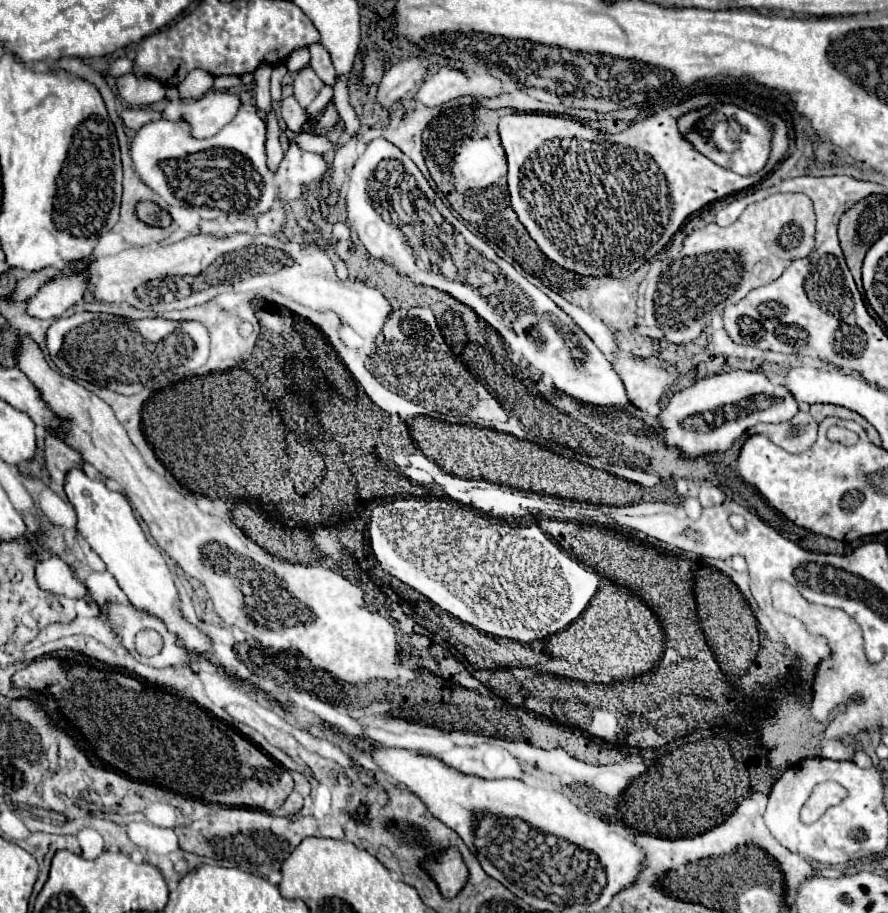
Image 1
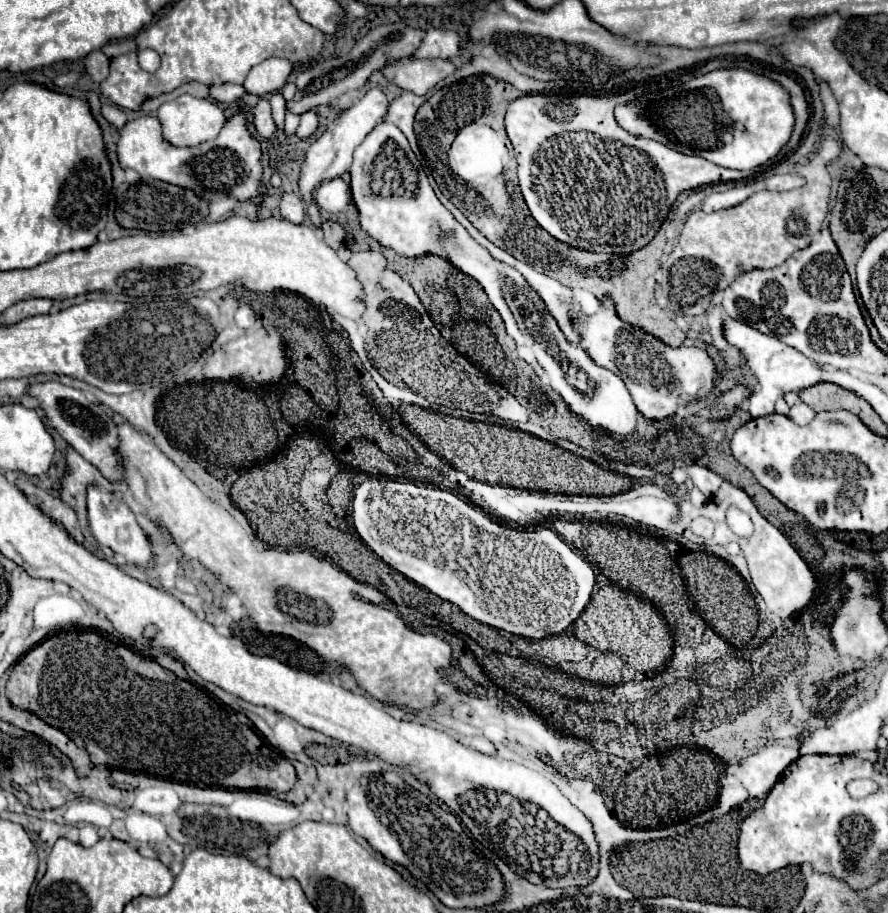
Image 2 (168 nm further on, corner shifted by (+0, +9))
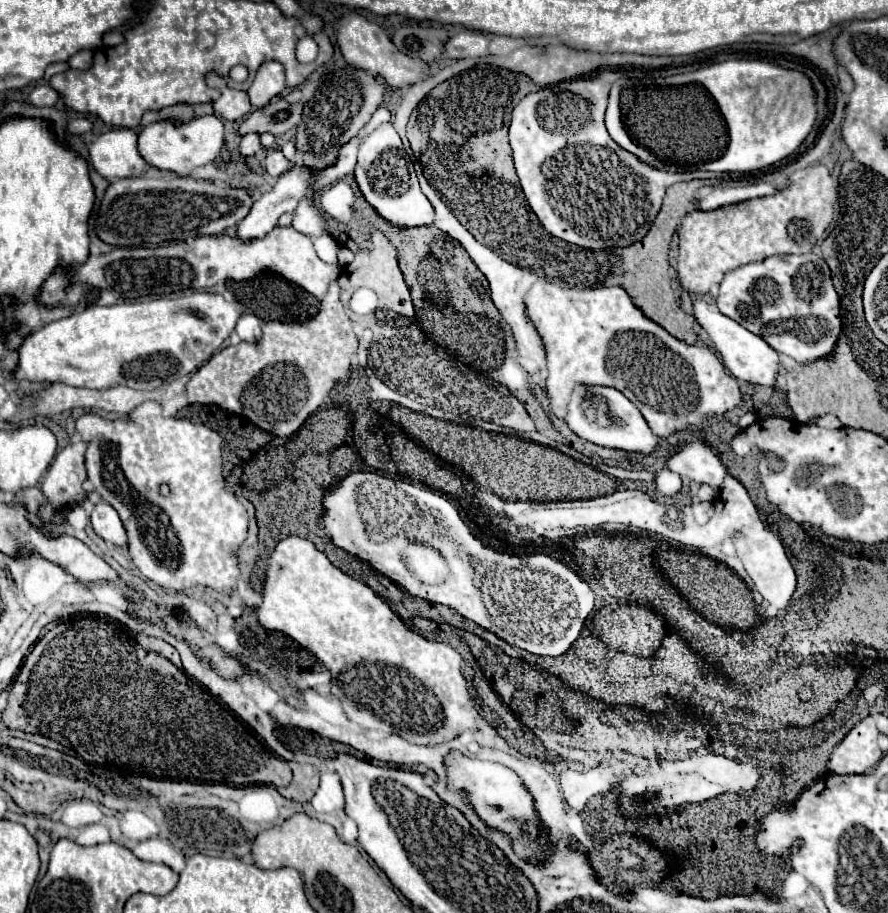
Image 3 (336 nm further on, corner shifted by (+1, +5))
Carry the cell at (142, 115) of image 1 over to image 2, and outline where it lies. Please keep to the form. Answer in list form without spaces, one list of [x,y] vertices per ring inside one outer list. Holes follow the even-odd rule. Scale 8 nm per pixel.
[[[108,103],[108,105],[102,105],[100,113],[104,115],[104,119],[106,119],[110,125],[114,125],[114,127],[118,127],[118,129],[126,123],[126,113],[124,113],[122,109],[110,105],[110,103]]]

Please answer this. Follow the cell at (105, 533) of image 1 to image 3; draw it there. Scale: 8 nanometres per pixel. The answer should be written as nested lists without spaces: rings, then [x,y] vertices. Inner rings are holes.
[[[101,501],[95,505],[95,509],[91,513],[91,525],[93,525],[93,531],[105,543],[115,545],[115,547],[129,547],[129,537],[125,533],[125,525],[119,519],[119,513],[107,501]]]

